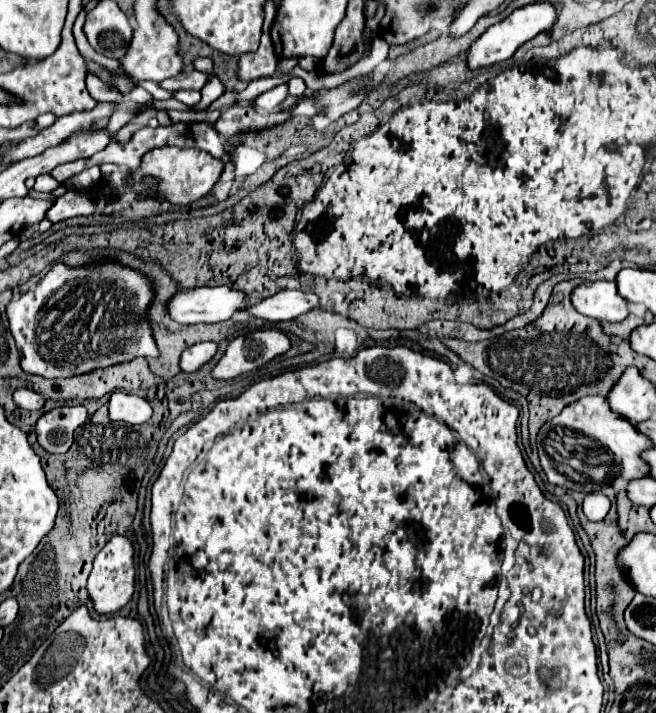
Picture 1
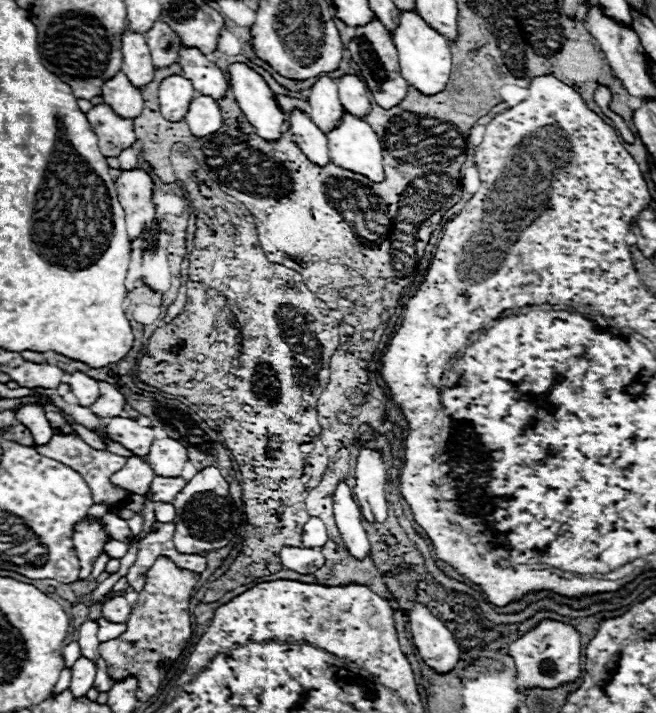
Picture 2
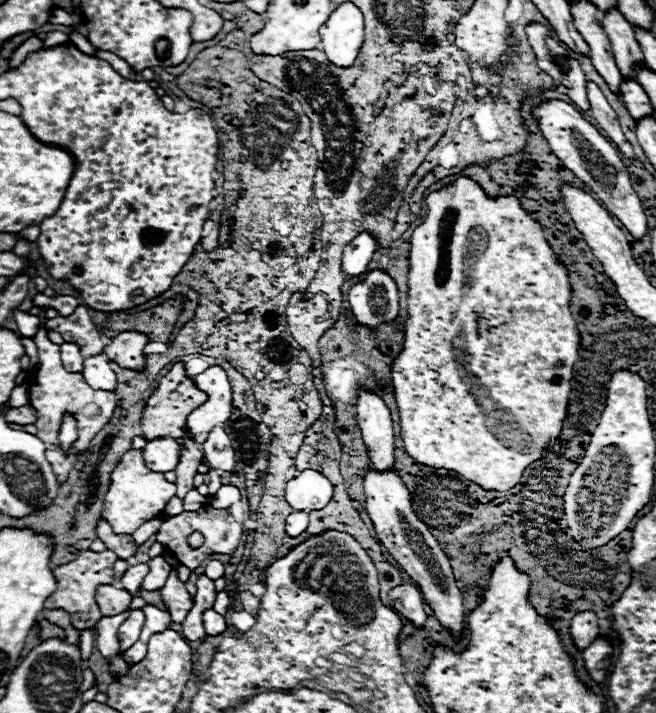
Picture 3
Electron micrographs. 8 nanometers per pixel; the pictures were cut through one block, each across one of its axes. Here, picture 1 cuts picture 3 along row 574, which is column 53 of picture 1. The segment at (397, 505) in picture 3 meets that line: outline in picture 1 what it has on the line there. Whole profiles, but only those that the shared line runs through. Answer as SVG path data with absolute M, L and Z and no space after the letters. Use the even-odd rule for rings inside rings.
M82 404L78 406L60 406L46 412L38 424L38 444L50 454L64 454L74 442L74 430L82 426L88 418L88 412Z

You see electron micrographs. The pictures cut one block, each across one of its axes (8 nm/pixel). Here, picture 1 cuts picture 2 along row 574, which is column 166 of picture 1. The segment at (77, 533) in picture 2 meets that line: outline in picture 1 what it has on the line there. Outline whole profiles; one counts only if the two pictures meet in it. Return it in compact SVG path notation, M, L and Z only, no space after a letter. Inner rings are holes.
M180 72L180 76L172 76L164 82L160 82L162 88L166 88L168 92L176 92L176 90L202 90L204 84L210 80L210 74L206 72Z

